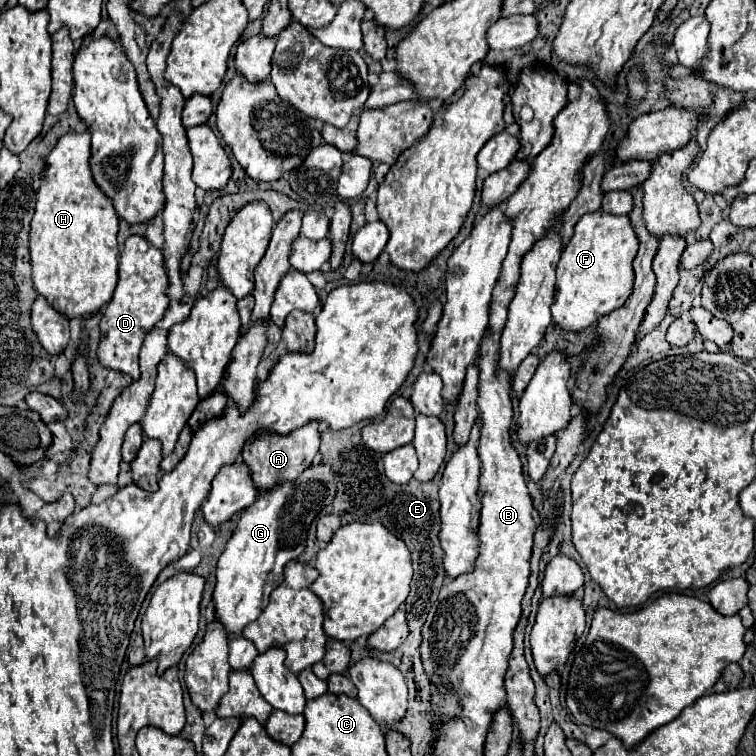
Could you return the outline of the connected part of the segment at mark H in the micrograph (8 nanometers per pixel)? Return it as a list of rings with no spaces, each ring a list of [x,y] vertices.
[[[89,127],[85,131],[71,131],[63,135],[55,149],[47,159],[47,173],[45,183],[39,187],[37,193],[37,209],[31,221],[29,233],[29,251],[31,251],[31,265],[33,265],[33,283],[39,295],[31,313],[33,331],[37,333],[41,345],[51,353],[57,355],[69,343],[69,319],[73,317],[89,317],[97,313],[113,295],[117,285],[117,269],[119,269],[119,249],[117,249],[117,231],[119,231],[119,217],[113,209],[113,201],[97,189],[89,169],[91,157],[91,141],[89,141]]]

